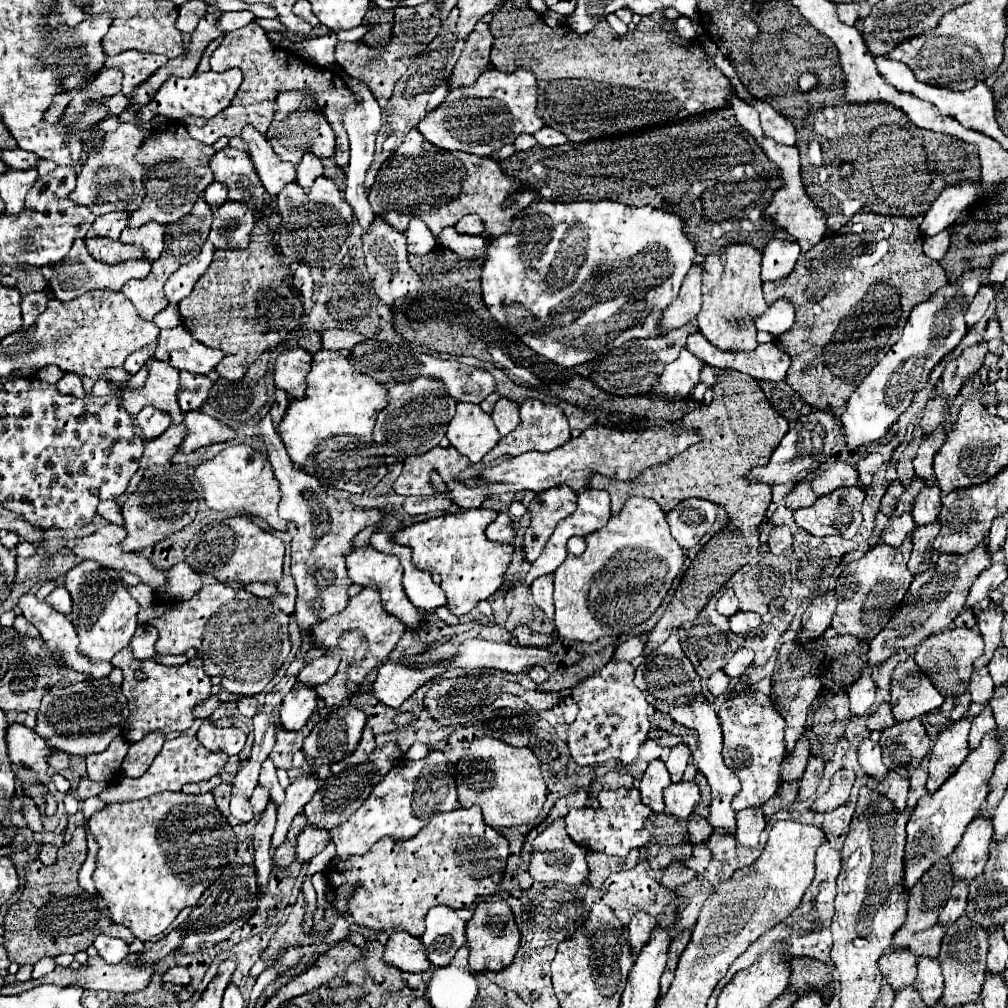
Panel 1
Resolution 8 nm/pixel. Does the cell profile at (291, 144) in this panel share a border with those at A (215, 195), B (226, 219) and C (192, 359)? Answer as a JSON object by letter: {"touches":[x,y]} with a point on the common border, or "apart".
{"A":"apart","B":"apart","C":"apart"}

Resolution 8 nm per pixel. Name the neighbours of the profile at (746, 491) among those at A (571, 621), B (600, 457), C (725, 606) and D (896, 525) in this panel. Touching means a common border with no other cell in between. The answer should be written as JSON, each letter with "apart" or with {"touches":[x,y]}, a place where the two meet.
{"A":{"touches":[643,497]},"B":{"touches":[650,467]},"C":"apart","D":"apart"}

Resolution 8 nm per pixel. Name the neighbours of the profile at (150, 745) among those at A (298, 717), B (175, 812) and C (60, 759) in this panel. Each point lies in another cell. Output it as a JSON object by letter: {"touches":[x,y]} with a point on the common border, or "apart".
{"A":"apart","B":"apart","C":"apart"}

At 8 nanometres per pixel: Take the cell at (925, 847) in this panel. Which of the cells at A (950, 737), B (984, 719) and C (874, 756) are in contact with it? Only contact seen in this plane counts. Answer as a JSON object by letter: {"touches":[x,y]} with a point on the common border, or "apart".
{"A":{"touches":[951,775]},"B":{"touches":[981,740]},"C":"apart"}

